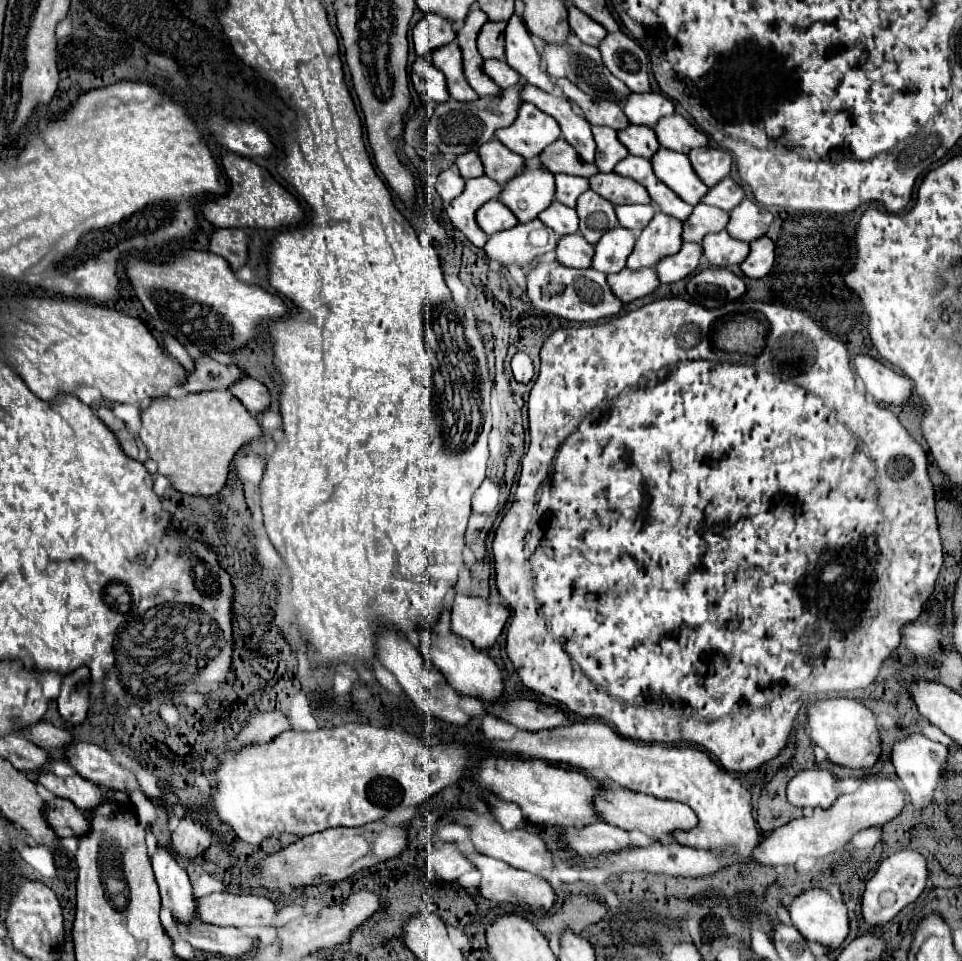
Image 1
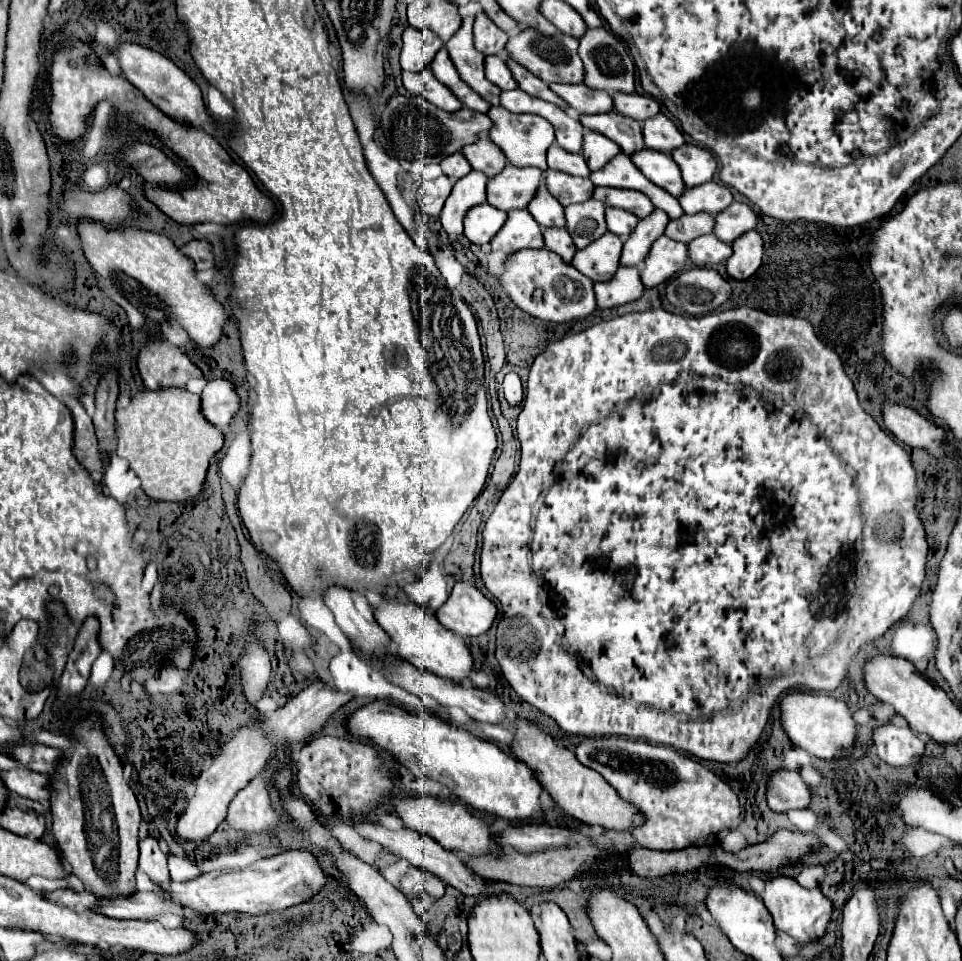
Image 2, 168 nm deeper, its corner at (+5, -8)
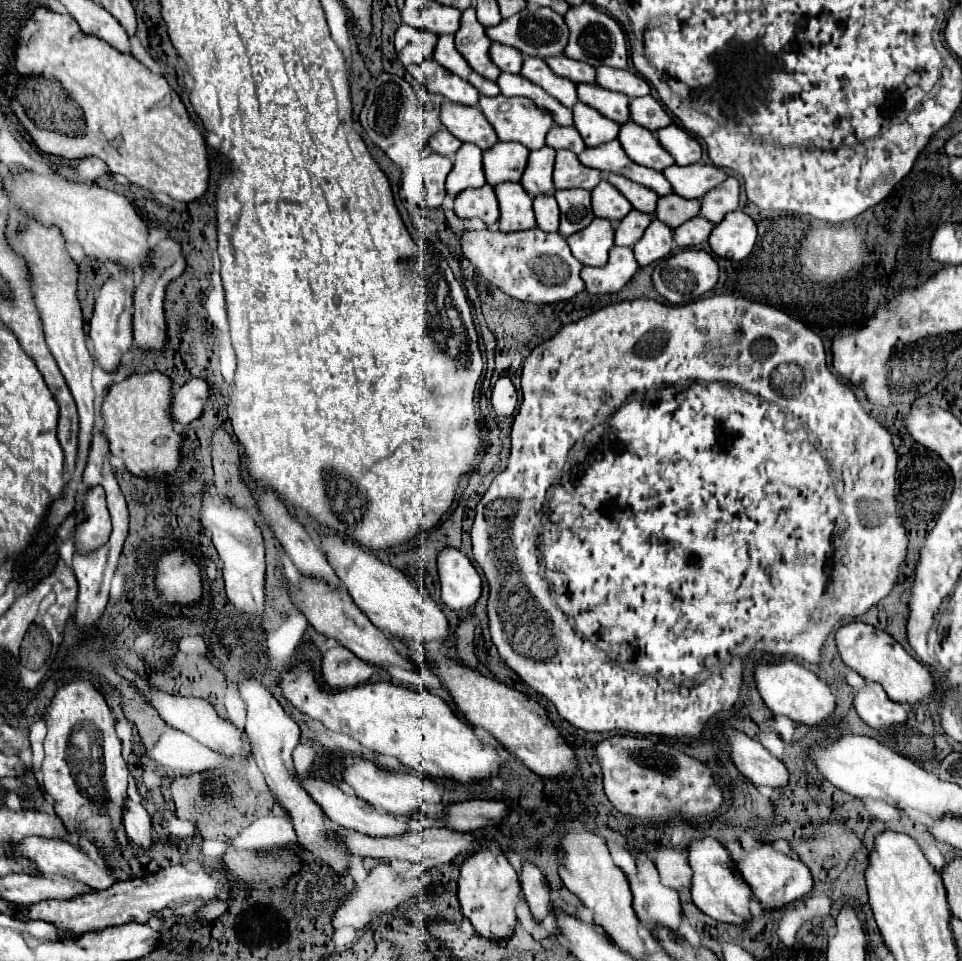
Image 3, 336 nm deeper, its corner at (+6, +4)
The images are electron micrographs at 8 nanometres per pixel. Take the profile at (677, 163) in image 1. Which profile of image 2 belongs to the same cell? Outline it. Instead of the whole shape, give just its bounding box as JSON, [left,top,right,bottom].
[629,147,685,197]

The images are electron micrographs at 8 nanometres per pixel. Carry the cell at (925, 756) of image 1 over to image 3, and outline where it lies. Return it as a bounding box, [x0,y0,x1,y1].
[854,683,908,731]

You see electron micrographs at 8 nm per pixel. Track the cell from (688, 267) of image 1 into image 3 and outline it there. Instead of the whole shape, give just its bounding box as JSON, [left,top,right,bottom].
[634,219,674,267]

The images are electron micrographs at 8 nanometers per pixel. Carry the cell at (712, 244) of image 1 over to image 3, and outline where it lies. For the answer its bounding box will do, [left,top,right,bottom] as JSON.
[674,215,714,249]

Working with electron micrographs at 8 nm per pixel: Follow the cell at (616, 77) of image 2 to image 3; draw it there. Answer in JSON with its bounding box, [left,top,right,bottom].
[564,3,628,69]

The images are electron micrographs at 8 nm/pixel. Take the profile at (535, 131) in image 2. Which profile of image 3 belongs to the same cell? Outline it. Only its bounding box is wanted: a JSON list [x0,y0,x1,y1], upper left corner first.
[480,95,554,151]

